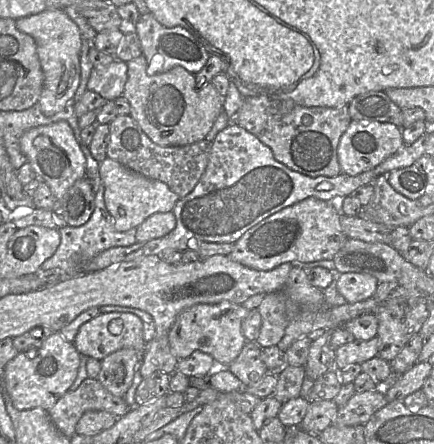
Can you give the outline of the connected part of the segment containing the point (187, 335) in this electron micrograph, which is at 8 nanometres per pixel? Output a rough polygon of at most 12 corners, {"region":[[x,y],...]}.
{"region":[[222,301],[183,310],[167,332],[178,358],[199,350],[210,386],[245,391],[227,367],[247,342],[249,309]]}

